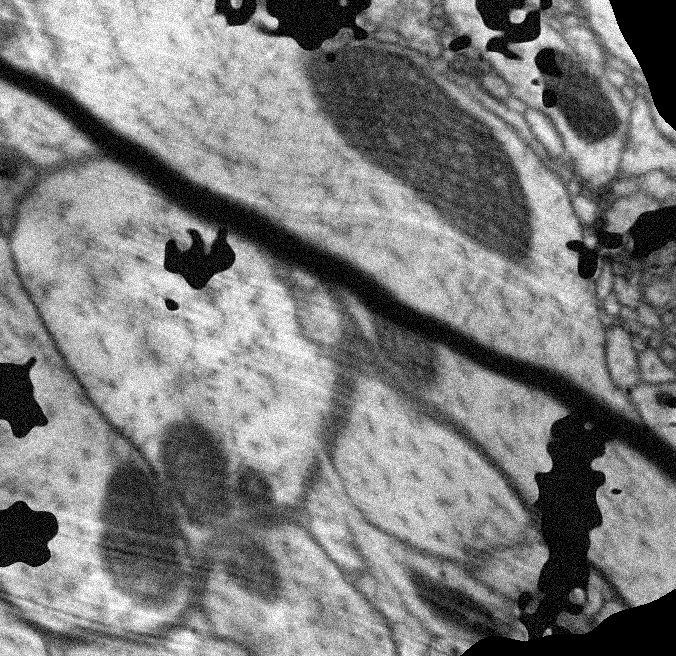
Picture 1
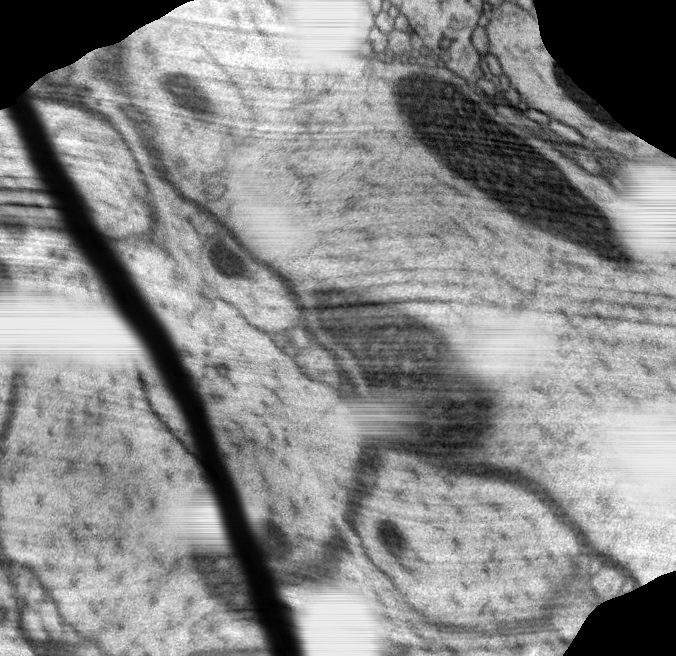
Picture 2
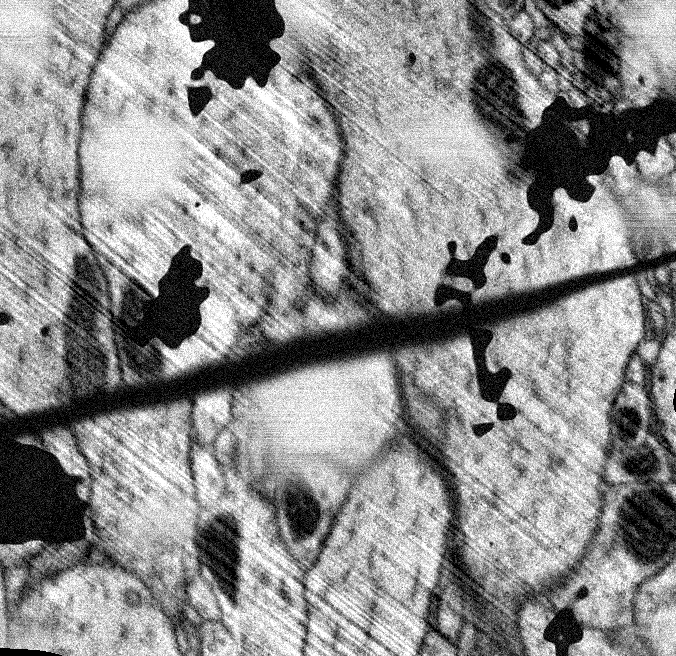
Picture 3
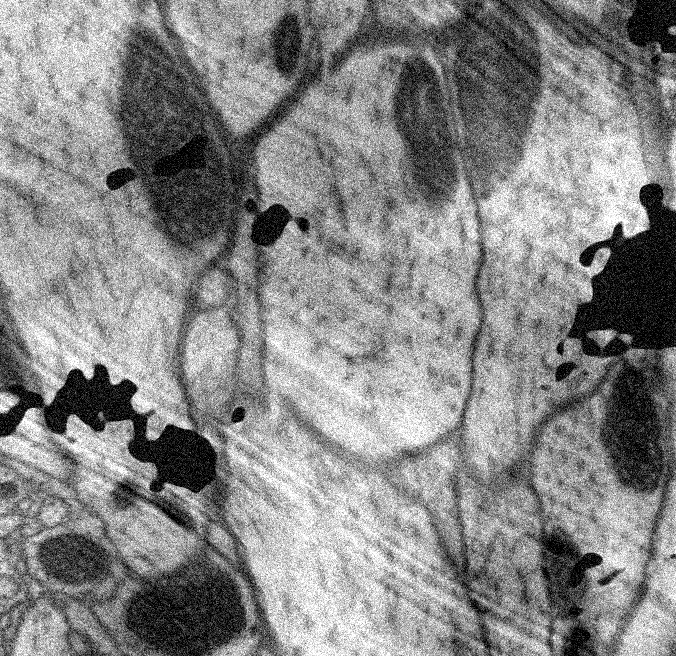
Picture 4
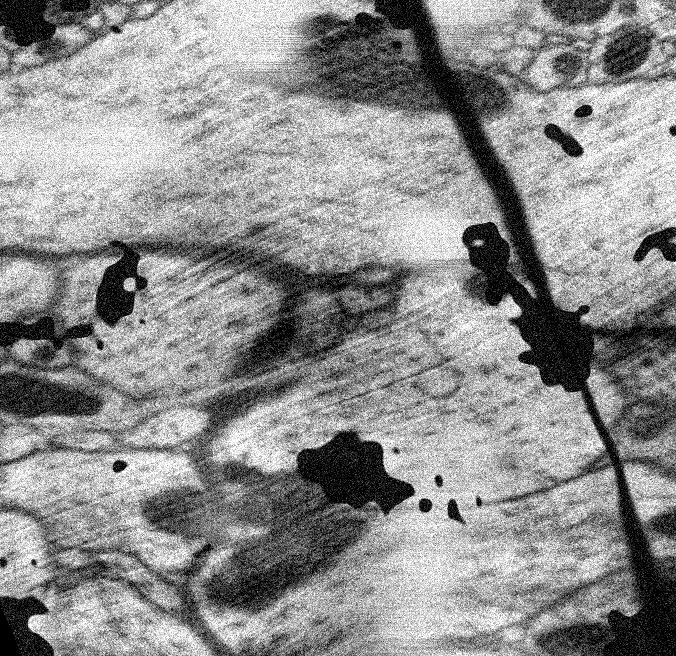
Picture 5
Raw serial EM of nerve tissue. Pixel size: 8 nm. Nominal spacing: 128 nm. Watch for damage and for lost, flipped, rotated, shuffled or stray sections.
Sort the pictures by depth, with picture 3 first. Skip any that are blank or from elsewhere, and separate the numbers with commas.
3, 5, 1, 2, 4

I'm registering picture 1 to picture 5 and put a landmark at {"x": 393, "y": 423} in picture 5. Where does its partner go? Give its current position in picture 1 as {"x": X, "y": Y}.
{"x": 192, "y": 347}

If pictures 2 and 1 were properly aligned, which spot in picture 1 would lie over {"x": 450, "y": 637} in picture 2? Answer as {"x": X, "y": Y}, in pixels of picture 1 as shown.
{"x": 419, "y": 583}

